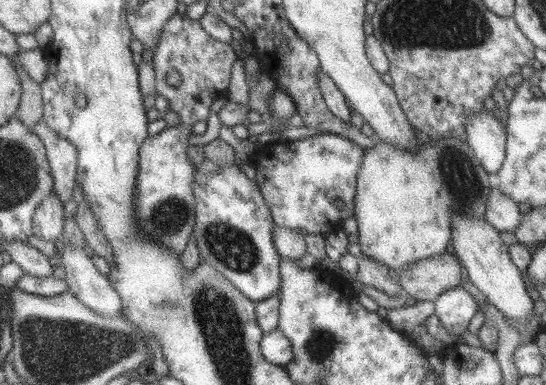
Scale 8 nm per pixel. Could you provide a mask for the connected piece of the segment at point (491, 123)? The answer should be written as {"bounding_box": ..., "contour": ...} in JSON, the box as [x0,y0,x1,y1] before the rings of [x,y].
{"bounding_box":[465,111,506,174],"contour":[[[482,111],[465,120],[465,142],[487,174],[497,174],[505,157],[506,128],[498,116]]]}

